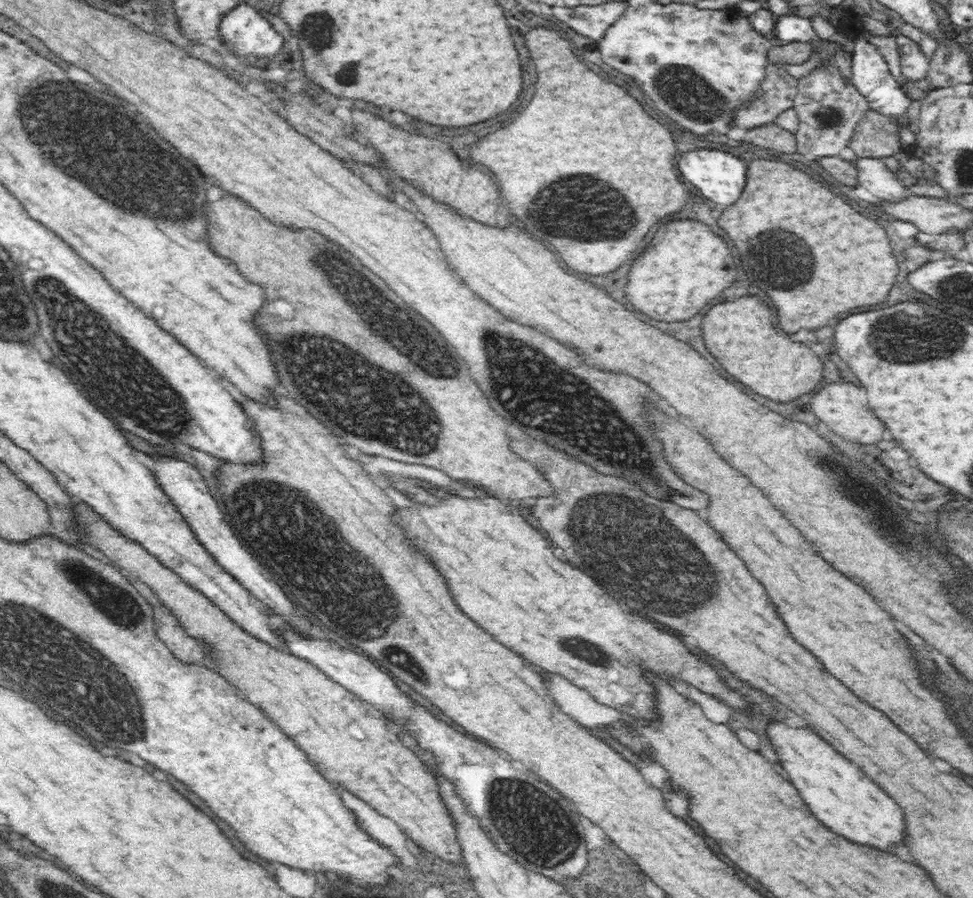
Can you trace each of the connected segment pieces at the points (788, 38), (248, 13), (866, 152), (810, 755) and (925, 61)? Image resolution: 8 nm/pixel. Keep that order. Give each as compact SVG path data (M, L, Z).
M796 14L780 16L776 20L773 38L776 42L788 43L802 41L814 43L814 51L820 50L823 43L812 28L810 19L796 16Z
M240 4L220 22L218 38L231 54L248 58L271 57L284 46L284 38L252 6Z
M870 108L851 139L852 152L864 158L893 156L904 147L900 141L900 132L902 128L908 127L911 117L906 113L898 119Z
M776 720L766 724L766 734L778 754L780 768L788 774L816 820L848 840L872 844L884 850L888 844L902 840L904 818L900 816L900 806L888 798L856 764L840 756L828 742L806 728L790 728Z
M900 36L897 40L898 54L900 54L901 72L908 79L917 81L927 76L930 57L922 51L916 41Z

